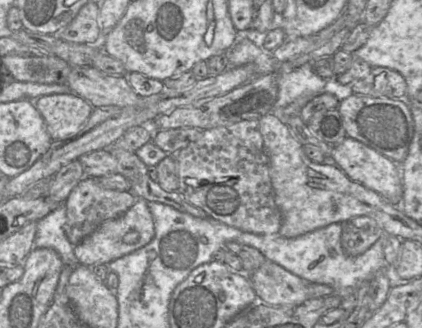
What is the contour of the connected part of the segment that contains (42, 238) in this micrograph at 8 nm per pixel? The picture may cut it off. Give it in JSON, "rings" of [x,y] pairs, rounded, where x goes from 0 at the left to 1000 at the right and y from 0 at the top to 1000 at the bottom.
{"rings":[[[152,619],[135,628],[111,659],[88,674],[81,756],[118,756],[133,765],[152,811],[178,817],[185,796],[175,777],[171,747],[152,707],[156,677],[156,634]]]}

